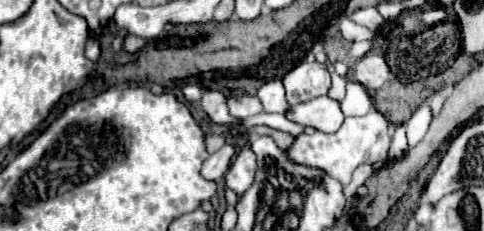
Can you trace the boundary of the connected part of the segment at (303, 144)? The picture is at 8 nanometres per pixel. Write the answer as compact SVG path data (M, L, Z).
M372 109L362 117L346 117L342 127L334 133L322 133L322 131L300 133L294 139L294 143L286 149L286 157L292 163L320 169L326 175L338 179L342 185L348 185L354 169L360 167L362 163L386 161L388 147L390 147L390 121L382 113Z

